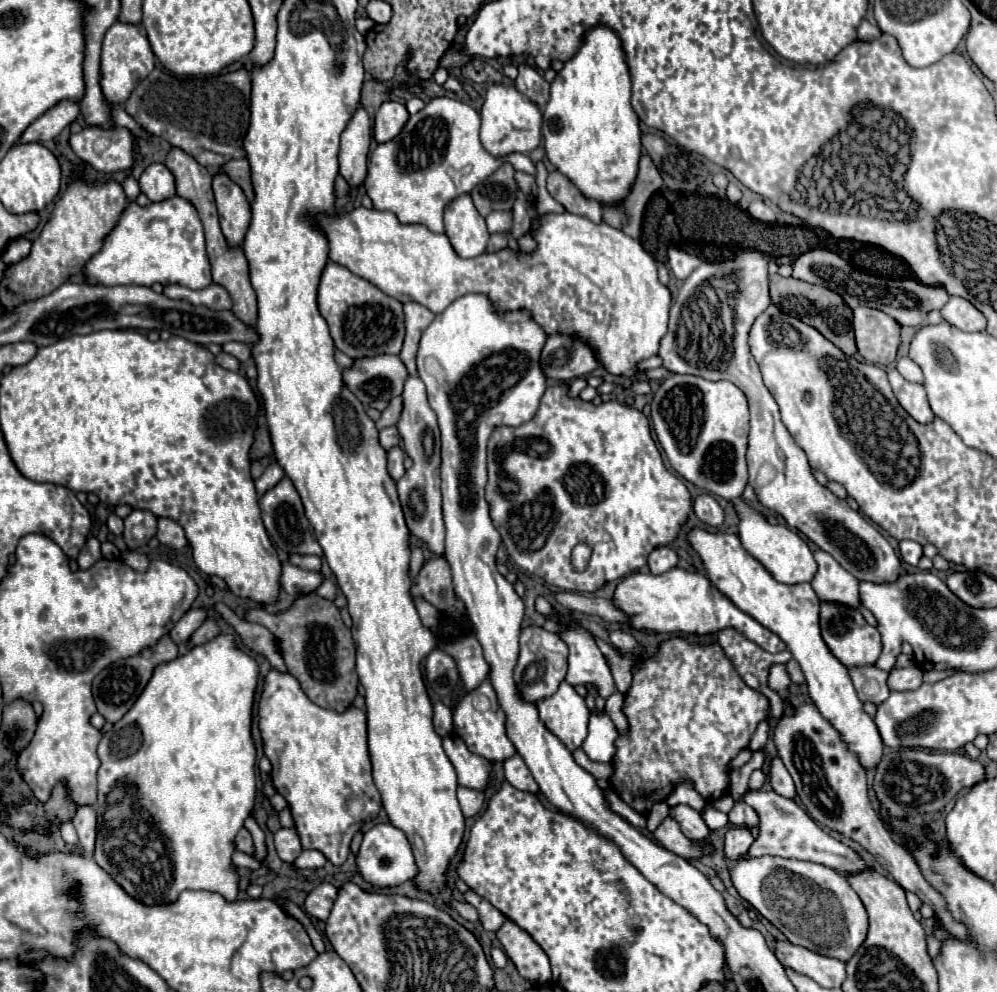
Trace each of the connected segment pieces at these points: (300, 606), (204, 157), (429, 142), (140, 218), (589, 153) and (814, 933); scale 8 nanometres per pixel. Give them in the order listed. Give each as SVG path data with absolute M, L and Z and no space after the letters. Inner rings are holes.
M317 594L299 596L283 614L269 614L263 608L245 608L247 622L263 624L279 640L287 670L299 680L303 692L317 706L343 712L357 696L359 676L355 670L355 642L351 630L341 622L339 608Z
M155 68L145 80L141 80L123 108L153 136L161 136L171 146L181 148L193 156L205 168L217 168L233 158L243 158L243 138L249 128L249 72L235 70L217 76L195 78L195 102L193 102L193 78L177 78L169 72Z
M433 98L421 112L411 116L407 124L403 126L401 134L389 142L377 144L369 158L369 174L365 178L365 190L367 196L373 200L375 210L389 210L393 212L401 224L423 224L431 232L443 232L443 208L453 198L457 198L463 192L471 192L477 184L481 184L487 176L491 176L499 164L509 162L515 170L523 170L531 176L535 176L535 166L525 154L507 154L503 158L491 156L479 142L479 126L481 118L471 108L471 105L453 100L453 98ZM453 174L461 174L459 180L453 180Z
M173 196L145 208L137 202L129 202L119 224L105 238L101 252L83 268L89 284L153 286L159 282L163 286L181 284L191 290L207 288L207 284L211 284L211 270L209 276L207 270L205 234L199 212L181 196Z
M595 26L585 32L583 46L579 52L563 64L563 70L555 76L551 84L551 98L543 112L543 142L547 150L549 162L563 172L583 192L583 196L597 200L599 204L619 204L623 196L627 196L627 188L631 188L631 180L635 180L635 172L639 172L639 156L641 156L641 130L639 118L631 108L631 78L625 64L625 56L621 50L621 40L607 26Z
M759 856L735 862L729 872L741 898L777 926L789 942L841 962L847 962L863 944L869 928L865 906L845 876L833 868L781 856Z

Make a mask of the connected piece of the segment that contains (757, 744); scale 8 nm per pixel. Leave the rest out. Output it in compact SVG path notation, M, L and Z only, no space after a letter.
M763 720L763 722L757 726L757 730L755 730L753 738L751 738L749 748L751 748L751 750L759 750L759 748L763 748L765 742L769 740L769 736L771 736L771 724L769 724L767 720Z

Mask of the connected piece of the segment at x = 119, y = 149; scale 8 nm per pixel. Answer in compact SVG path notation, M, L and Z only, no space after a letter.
M83 128L79 134L71 134L71 148L73 152L89 166L95 166L97 172L103 174L115 174L129 170L133 166L133 134L127 128L113 128L113 130L101 130L101 128Z

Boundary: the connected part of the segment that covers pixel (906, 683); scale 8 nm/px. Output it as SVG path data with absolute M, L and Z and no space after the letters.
M919 666L893 668L887 678L889 690L917 690L923 682L923 670Z

